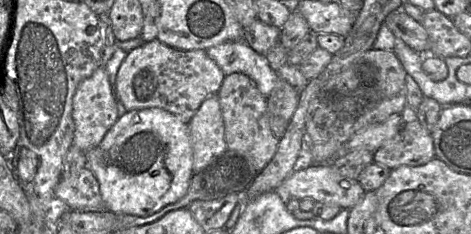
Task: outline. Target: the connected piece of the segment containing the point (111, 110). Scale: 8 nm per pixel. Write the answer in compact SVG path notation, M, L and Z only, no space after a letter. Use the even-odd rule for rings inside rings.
M103 66L98 67L90 77L83 80L77 87L73 96L72 116L75 124L73 145L83 152L95 148L118 120L117 97Z

